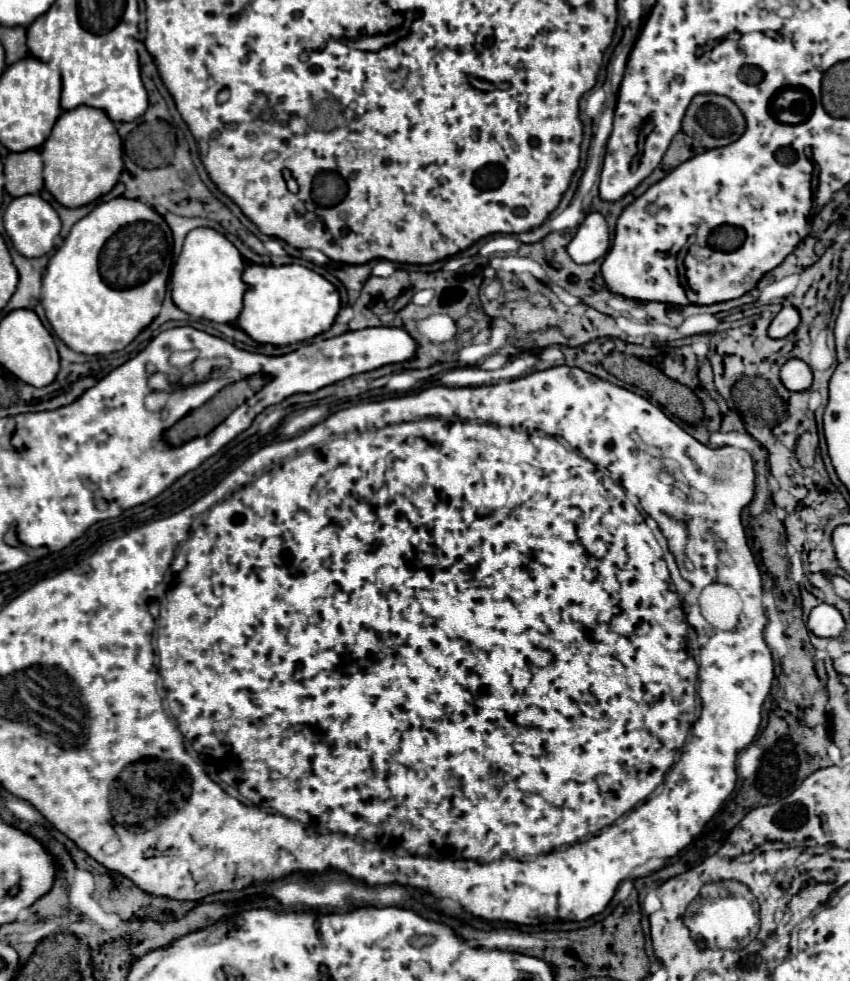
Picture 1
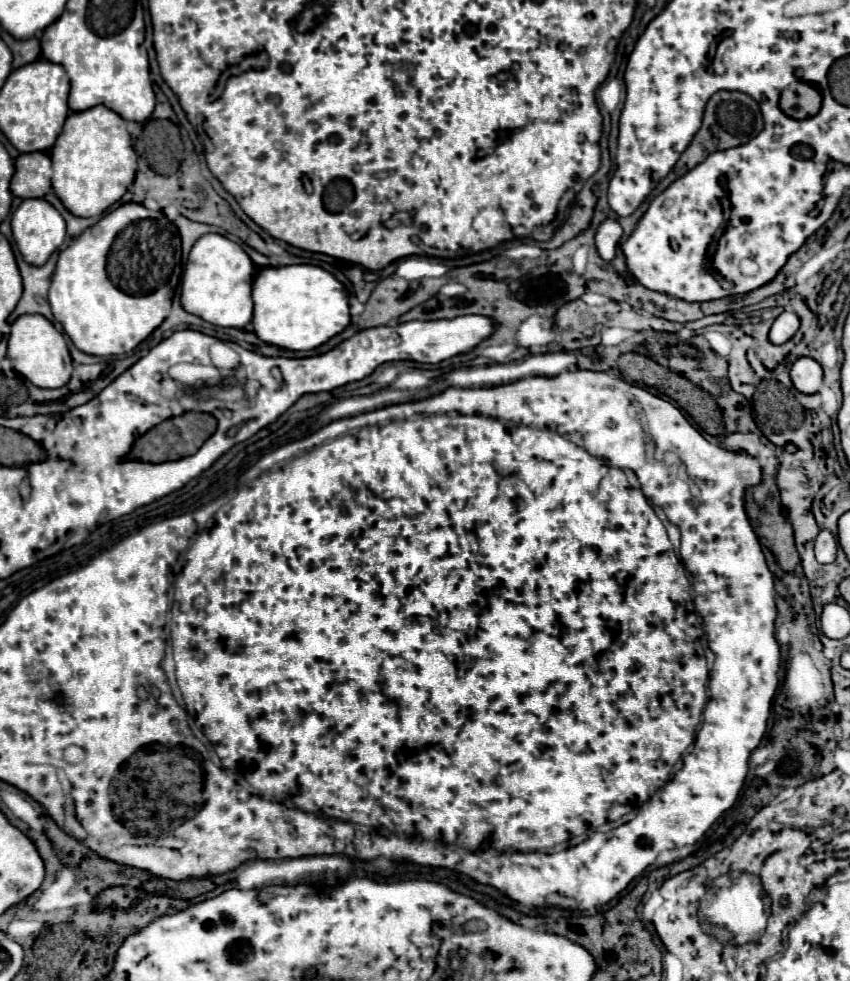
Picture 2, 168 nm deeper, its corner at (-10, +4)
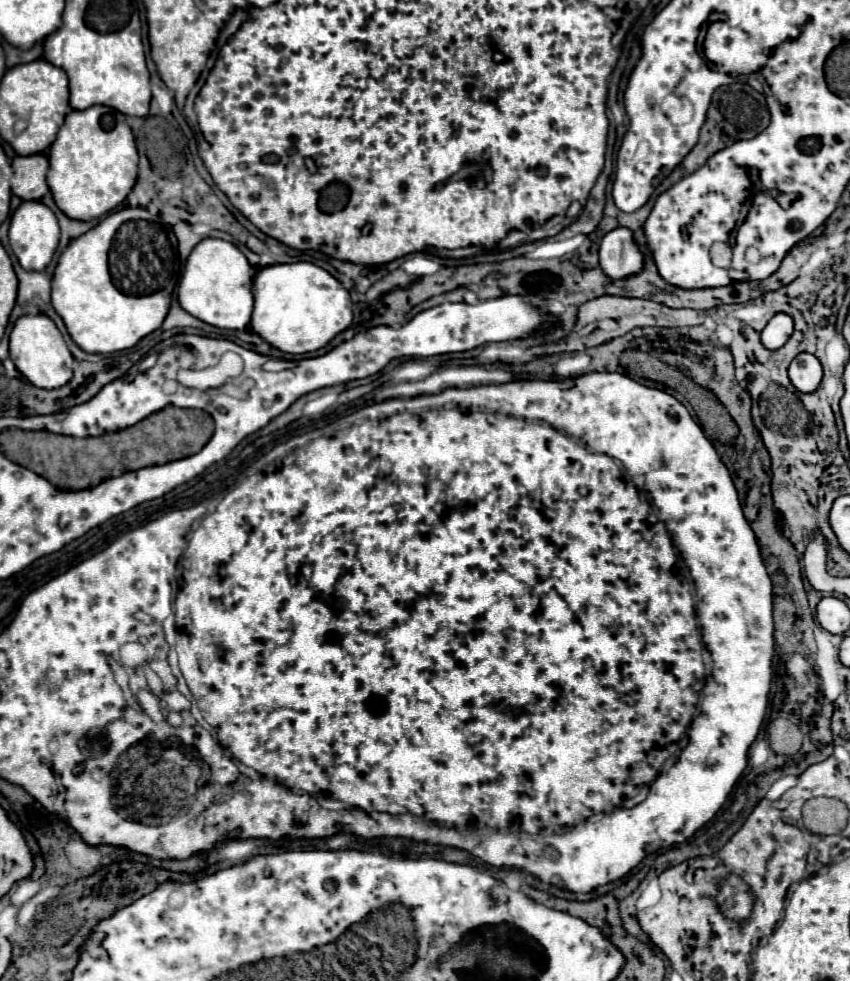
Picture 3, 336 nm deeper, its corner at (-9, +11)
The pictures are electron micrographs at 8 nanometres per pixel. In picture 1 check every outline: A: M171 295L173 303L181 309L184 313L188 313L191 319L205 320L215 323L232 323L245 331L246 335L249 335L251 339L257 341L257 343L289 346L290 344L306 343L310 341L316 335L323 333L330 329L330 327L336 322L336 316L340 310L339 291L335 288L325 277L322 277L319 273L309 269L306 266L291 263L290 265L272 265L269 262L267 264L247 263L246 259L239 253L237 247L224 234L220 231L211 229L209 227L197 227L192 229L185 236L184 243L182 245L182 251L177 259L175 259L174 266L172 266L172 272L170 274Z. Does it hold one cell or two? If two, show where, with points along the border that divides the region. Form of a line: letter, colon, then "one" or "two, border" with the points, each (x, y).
A: two, border (247, 263), (241, 276), (245, 284), (242, 306), (236, 316), (235, 323)

